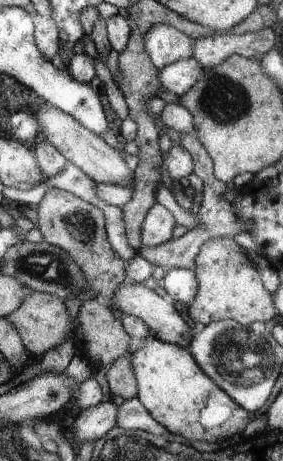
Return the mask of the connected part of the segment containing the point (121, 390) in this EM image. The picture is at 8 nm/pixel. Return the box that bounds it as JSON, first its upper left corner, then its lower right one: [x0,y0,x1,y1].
[106,351,137,401]

